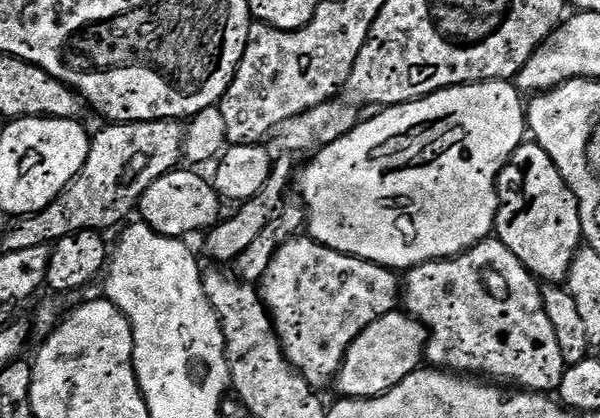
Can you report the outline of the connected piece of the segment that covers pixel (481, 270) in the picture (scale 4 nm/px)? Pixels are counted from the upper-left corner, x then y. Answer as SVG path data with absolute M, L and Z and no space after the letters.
M489 237L456 258L440 258L437 262L411 267L406 271L401 286L401 302L406 313L427 327L425 358L432 367L446 368L464 376L486 376L491 380L501 378L512 382L515 385L512 387L523 392L558 391L568 364L561 356L557 332L553 324L549 324L549 316L543 307L540 283L498 237Z

